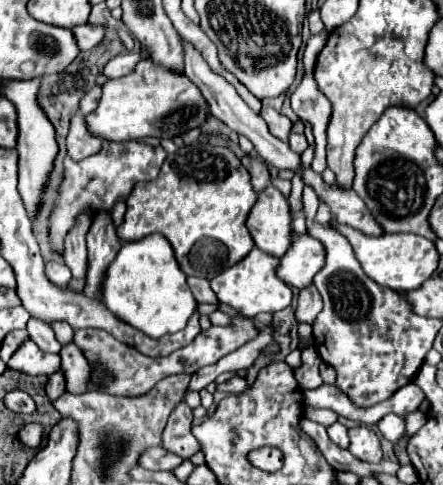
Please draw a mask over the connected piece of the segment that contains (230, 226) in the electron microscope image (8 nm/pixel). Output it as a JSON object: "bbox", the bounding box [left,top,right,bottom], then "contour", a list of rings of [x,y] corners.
{"bbox":[117,143,257,279],"contour":[[[203,143],[185,145],[167,155],[161,175],[153,183],[137,183],[133,187],[117,235],[127,243],[161,233],[171,243],[185,275],[213,279],[255,247],[245,227],[255,199],[257,193],[249,183],[249,173],[231,149]]]}

